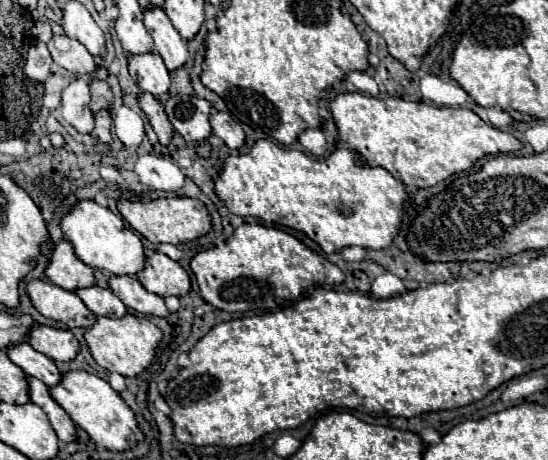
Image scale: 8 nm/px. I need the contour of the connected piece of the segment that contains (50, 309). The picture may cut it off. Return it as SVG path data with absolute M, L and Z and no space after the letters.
M32 281L28 283L28 295L32 305L44 315L64 325L74 321L74 329L90 329L96 323L96 315L82 303L76 293L64 291L62 287L50 281Z

